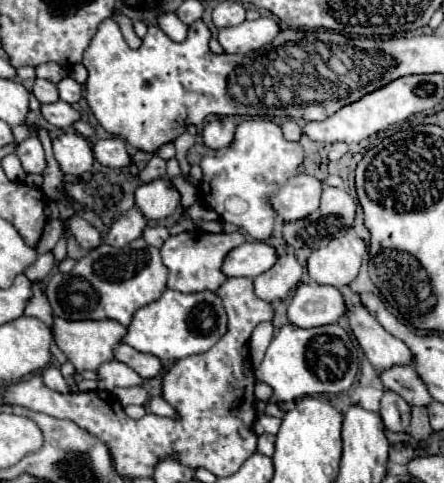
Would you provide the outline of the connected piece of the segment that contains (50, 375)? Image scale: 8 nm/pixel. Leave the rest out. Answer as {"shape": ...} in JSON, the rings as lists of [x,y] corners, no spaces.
{"shape":[[[49,367],[43,371],[43,383],[51,389],[57,389],[59,393],[71,393],[69,385],[65,383],[65,379],[59,375],[59,369],[57,367]]]}

